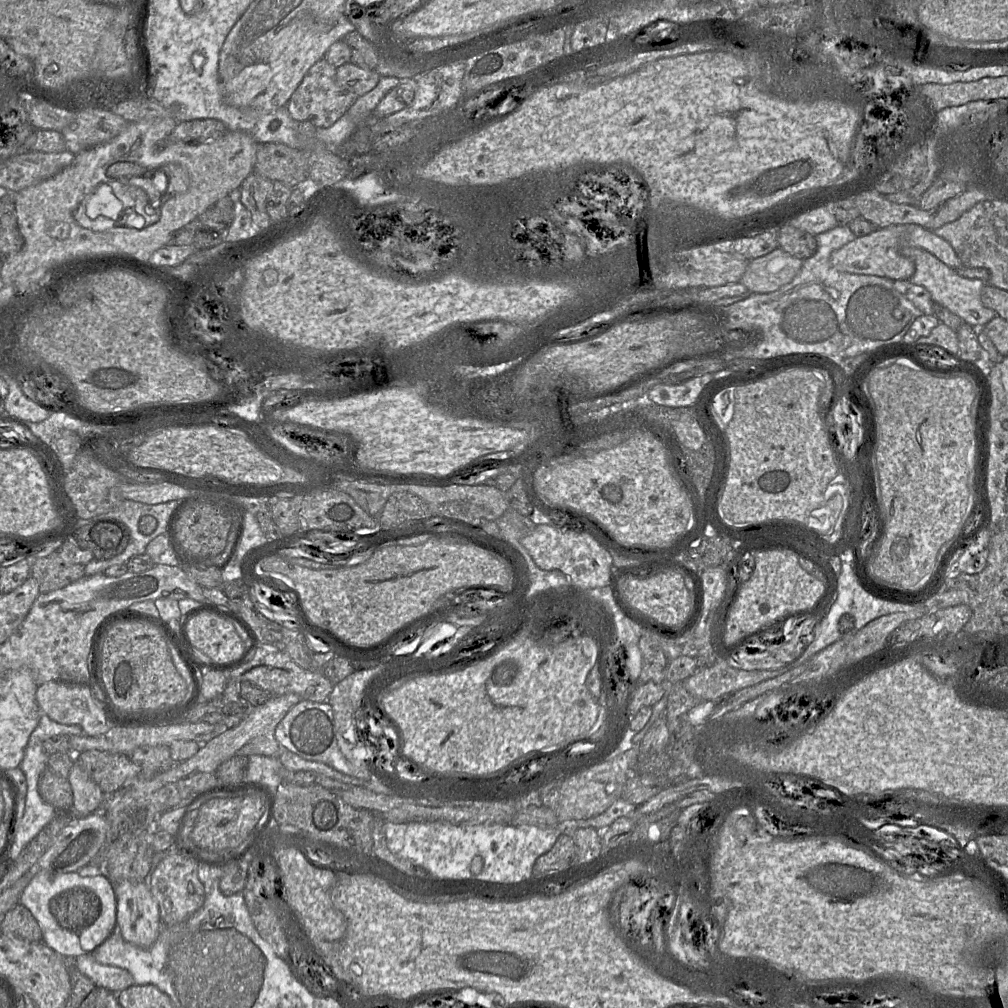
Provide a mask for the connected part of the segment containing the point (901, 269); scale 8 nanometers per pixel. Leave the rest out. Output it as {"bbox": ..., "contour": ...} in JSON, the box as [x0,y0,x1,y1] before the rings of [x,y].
{"bbox":[831,224,963,280],"contour":[[[917,224],[891,225],[879,228],[868,235],[856,237],[831,254],[831,264],[840,272],[909,280],[915,272],[915,264],[902,255],[902,248],[922,248],[953,269],[963,266],[949,242],[934,234],[932,230]]]}

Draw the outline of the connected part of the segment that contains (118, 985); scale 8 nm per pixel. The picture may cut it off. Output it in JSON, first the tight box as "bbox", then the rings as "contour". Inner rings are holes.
{"bbox":[77,953,135,993],"contour":[[[92,953],[84,954],[77,958],[77,969],[90,978],[96,987],[102,987],[113,993],[121,991],[135,985],[132,974],[120,967],[104,965],[95,960]]]}

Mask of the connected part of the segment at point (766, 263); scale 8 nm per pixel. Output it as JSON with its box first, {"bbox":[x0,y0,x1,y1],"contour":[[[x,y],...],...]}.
{"bbox":[740,248,803,293],"contour":[[[781,248],[751,260],[740,279],[751,293],[770,293],[788,284],[797,275],[803,260]]]}

